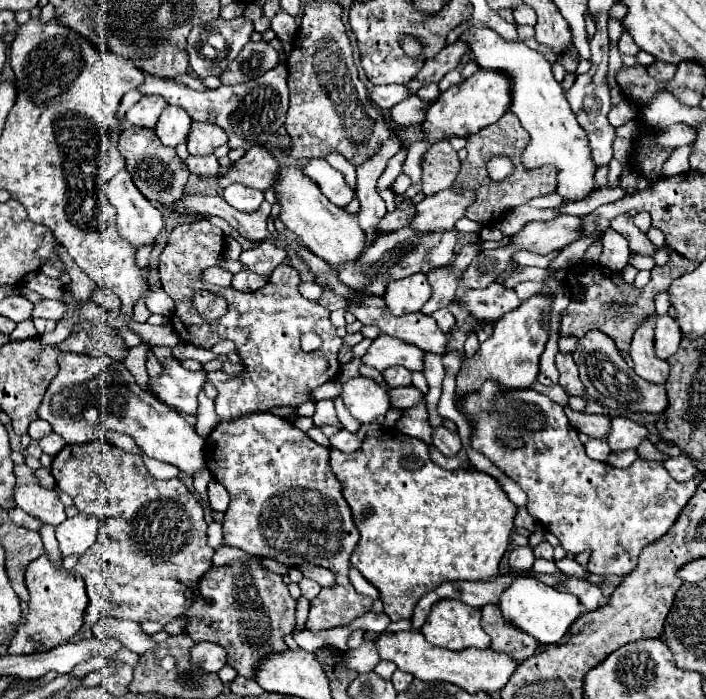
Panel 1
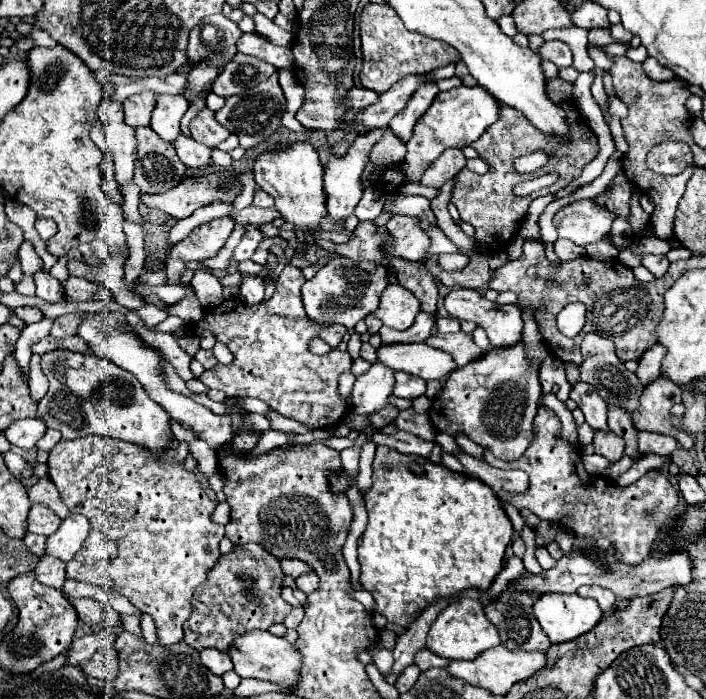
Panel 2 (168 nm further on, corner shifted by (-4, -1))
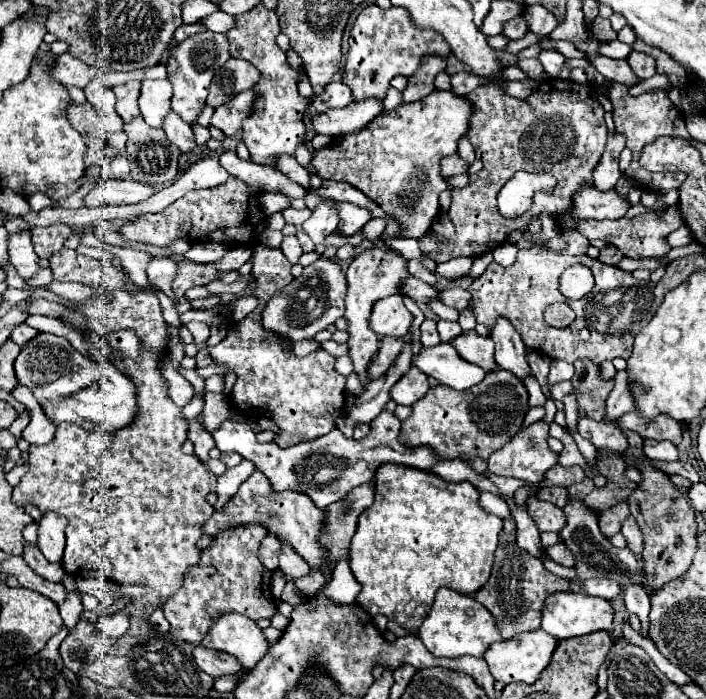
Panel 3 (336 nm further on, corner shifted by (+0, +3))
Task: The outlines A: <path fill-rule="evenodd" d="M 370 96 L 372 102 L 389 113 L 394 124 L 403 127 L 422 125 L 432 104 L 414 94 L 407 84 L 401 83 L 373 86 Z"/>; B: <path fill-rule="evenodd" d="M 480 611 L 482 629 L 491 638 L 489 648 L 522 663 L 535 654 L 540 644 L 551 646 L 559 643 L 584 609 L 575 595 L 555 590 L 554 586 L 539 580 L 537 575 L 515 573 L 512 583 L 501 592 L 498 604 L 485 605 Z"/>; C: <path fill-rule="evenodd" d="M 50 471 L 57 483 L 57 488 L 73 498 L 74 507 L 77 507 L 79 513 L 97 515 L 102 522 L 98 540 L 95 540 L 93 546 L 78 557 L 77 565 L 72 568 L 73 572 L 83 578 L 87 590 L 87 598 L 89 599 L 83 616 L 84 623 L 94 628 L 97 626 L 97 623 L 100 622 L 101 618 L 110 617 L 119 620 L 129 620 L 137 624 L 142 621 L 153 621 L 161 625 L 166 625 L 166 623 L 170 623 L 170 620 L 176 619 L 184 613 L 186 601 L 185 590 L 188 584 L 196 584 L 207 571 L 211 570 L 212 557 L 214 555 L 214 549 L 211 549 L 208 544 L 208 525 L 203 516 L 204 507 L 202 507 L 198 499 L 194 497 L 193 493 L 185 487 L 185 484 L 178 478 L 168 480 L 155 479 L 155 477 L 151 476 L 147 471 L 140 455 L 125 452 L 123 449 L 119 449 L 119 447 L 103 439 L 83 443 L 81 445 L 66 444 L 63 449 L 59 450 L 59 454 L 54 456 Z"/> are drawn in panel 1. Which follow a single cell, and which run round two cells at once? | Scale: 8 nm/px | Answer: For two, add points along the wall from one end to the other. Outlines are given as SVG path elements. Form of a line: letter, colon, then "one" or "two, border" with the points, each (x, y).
A: two, border (414, 94), (397, 102), (387, 111)
B: two, border (497, 605), (499, 615), (505, 622), (533, 637), (539, 644)
C: one

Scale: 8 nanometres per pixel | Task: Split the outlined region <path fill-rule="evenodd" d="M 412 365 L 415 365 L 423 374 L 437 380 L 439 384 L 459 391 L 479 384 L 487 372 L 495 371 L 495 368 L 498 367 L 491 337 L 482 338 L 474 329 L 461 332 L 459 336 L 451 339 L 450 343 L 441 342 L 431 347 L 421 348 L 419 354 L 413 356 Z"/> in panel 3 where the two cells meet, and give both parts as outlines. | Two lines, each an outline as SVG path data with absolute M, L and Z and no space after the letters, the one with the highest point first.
M470 329L455 336L454 339L451 339L450 344L463 360L480 366L485 373L495 371L495 368L498 367L491 337L482 338L474 329Z
M443 342L421 348L413 356L412 365L439 384L459 391L479 384L486 374L480 366L463 360L452 344Z

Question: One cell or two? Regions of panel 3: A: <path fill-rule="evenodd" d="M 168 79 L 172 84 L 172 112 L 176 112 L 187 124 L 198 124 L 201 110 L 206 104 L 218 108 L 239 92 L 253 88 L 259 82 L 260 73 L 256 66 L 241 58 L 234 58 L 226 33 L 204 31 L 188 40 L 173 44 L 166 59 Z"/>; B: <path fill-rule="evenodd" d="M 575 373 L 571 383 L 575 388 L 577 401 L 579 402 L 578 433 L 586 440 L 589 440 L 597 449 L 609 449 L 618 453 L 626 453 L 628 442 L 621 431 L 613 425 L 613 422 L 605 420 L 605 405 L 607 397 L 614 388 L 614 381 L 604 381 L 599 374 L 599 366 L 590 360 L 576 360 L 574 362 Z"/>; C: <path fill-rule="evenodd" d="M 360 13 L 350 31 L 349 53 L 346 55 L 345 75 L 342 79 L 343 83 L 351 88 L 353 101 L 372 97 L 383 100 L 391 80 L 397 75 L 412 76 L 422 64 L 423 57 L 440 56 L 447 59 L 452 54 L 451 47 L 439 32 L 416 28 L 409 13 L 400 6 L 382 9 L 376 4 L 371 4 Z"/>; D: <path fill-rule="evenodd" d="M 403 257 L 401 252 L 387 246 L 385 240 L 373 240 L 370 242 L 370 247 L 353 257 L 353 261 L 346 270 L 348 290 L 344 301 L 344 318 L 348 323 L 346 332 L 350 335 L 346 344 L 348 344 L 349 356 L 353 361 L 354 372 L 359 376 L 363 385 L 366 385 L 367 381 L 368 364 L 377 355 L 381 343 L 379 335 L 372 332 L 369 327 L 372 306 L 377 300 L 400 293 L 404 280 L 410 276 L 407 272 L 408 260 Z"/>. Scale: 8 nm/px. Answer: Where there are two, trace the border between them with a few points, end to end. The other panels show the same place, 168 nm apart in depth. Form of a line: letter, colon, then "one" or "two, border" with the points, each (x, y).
A: two, border (232, 57), (213, 73), (212, 80), (208, 86), (206, 103)
B: two, border (579, 417), (586, 415), (596, 421), (606, 421)
C: one
D: one

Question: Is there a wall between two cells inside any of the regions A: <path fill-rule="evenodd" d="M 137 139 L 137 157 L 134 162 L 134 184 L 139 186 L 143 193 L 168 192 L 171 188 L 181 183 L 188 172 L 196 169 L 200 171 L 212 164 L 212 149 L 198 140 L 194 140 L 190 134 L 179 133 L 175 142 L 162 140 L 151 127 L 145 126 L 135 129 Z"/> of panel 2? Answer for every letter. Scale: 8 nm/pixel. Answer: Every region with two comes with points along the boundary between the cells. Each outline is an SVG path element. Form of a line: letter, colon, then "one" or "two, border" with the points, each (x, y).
A: two, border (173, 143), (176, 155), (189, 170)

